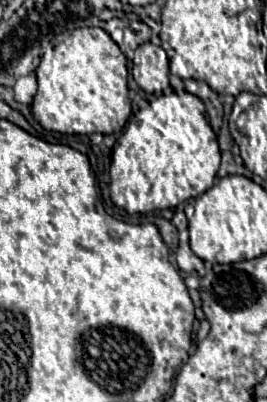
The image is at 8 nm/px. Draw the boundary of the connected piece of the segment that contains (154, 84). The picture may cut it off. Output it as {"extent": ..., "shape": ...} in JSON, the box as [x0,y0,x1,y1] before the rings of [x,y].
{"extent":[132,42,175,94],"shape":[[[146,42],[138,46],[134,60],[132,60],[132,76],[136,84],[148,92],[148,94],[162,94],[164,88],[169,87],[169,59],[175,52],[169,49],[165,52],[162,46],[156,46],[152,42]]]}

